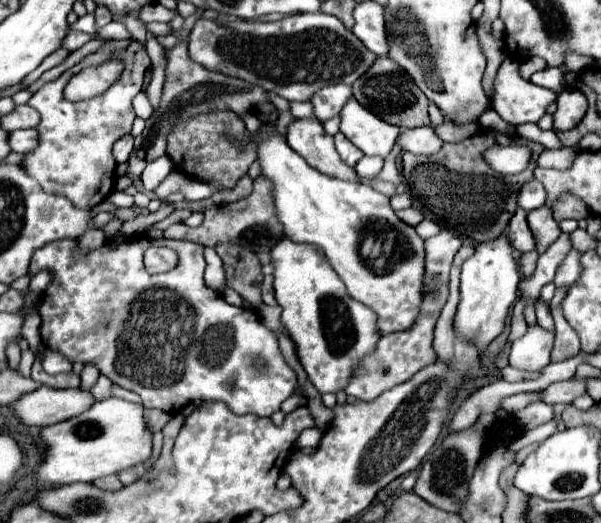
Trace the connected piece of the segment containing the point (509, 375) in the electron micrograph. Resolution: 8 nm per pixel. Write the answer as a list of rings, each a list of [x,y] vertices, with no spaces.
[[[510,365],[502,371],[502,377],[506,381],[522,381],[522,379],[536,379],[540,373],[528,373],[528,371],[522,371],[522,369],[512,369]]]

